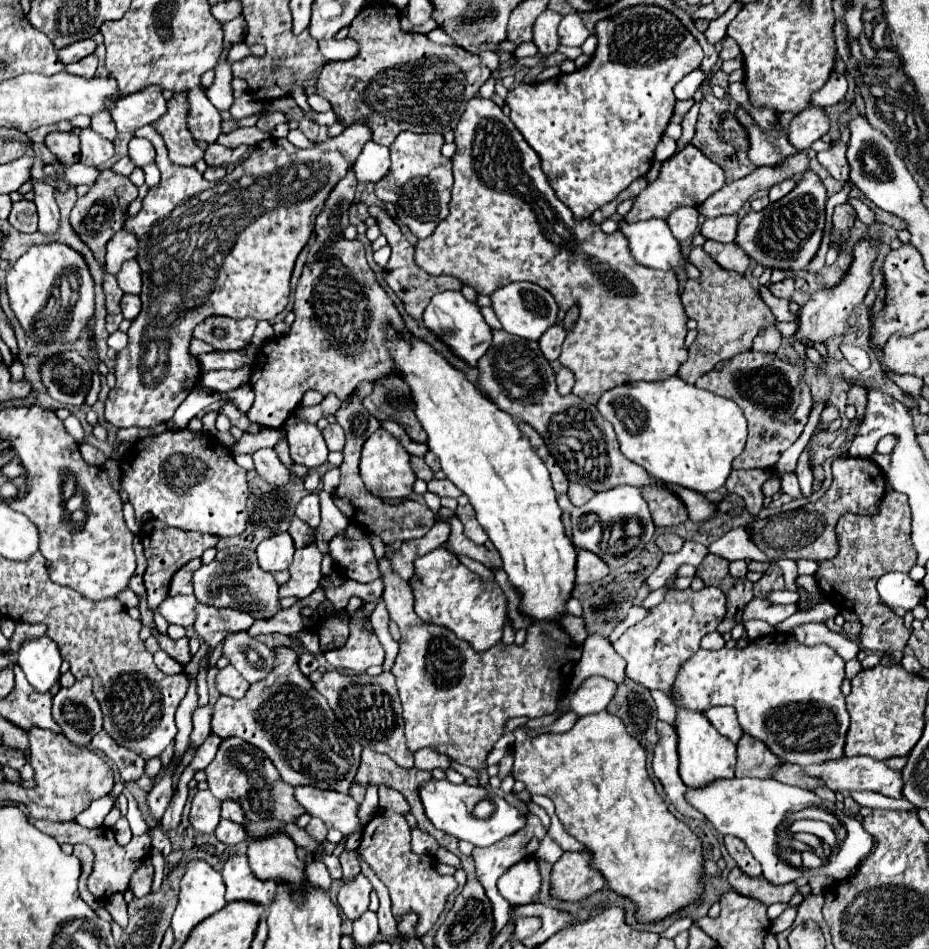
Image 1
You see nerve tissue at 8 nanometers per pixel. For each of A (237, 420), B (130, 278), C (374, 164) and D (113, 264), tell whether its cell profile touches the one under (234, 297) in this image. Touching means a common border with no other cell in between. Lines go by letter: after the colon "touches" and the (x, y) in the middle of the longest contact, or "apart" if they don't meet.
A: apart
B: touches (140, 275)
C: touches (359, 153)
D: touches (135, 239)

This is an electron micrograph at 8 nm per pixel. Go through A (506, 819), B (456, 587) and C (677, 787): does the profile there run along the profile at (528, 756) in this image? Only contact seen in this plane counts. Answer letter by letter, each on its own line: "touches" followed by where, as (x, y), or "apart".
A: apart
B: apart
C: touches (671, 807)

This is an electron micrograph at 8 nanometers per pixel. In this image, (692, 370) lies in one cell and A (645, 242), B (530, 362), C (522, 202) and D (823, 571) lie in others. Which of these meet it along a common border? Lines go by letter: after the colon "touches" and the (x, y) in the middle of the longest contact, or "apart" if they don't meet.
A: touches (697, 267)
B: apart
C: touches (683, 306)
D: apart

